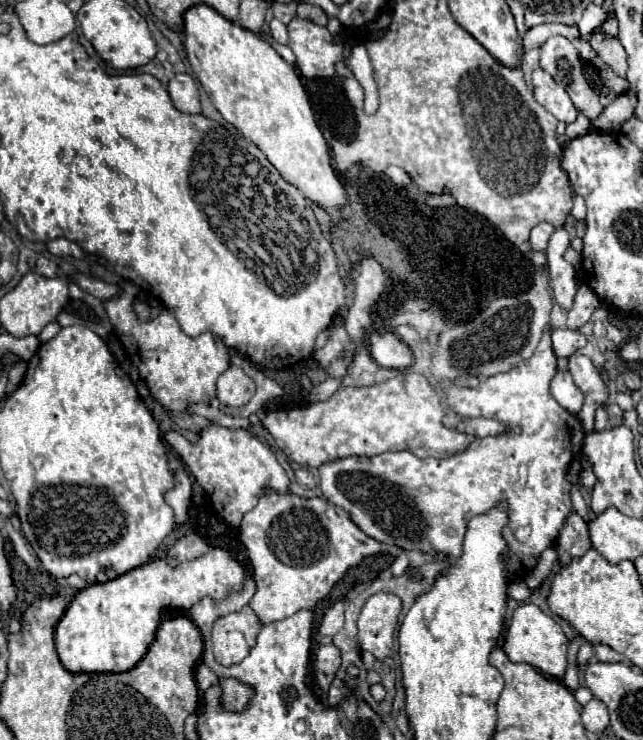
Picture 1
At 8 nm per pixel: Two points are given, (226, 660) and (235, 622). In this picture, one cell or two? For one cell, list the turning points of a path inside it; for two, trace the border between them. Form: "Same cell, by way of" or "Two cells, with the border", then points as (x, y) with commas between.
Same cell, by way of (220, 630)

